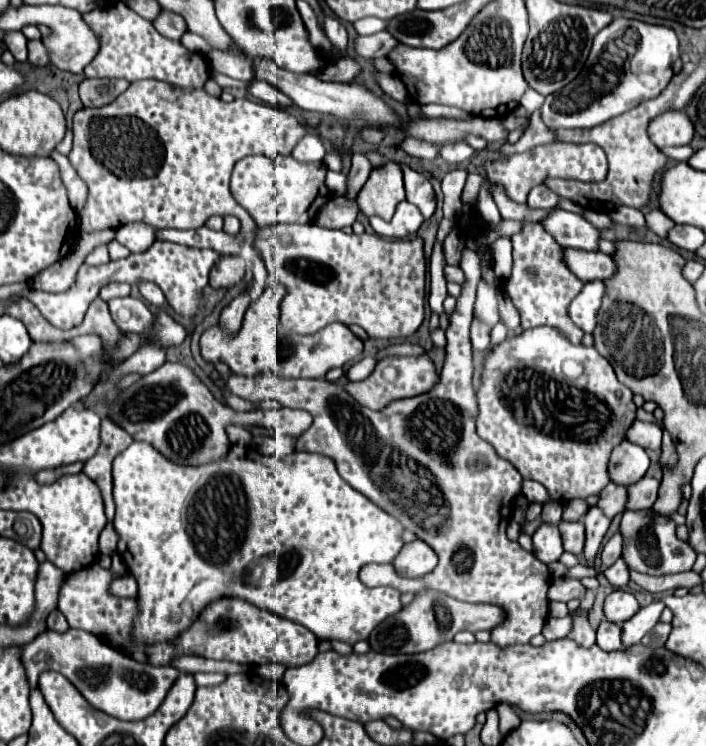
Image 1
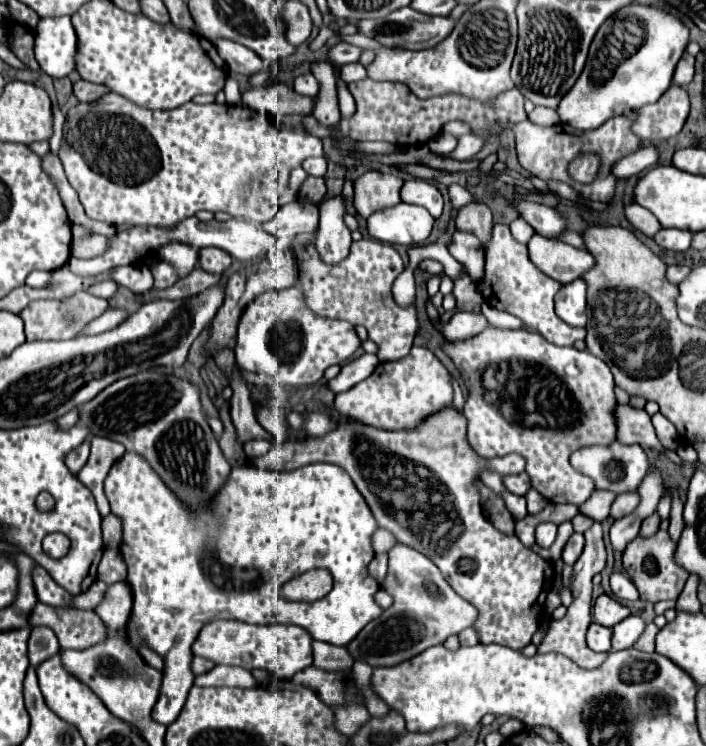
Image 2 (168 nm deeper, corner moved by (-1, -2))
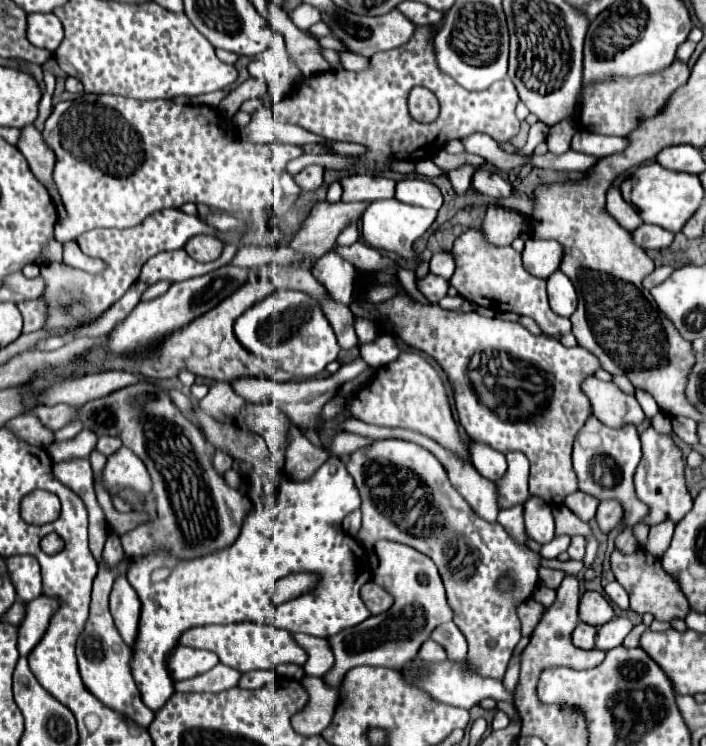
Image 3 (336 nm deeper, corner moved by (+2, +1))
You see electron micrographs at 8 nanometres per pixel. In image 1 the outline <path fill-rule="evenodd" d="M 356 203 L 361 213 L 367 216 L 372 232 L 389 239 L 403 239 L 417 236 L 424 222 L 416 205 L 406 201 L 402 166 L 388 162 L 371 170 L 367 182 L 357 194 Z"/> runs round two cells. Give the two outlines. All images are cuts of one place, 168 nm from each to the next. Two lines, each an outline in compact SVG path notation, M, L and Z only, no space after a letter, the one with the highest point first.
M388 161L371 170L356 198L361 213L384 220L392 219L397 204L402 201L406 201L402 166Z
M410 201L398 203L391 220L371 216L368 219L372 232L389 239L403 239L417 236L424 222L423 215L416 205Z

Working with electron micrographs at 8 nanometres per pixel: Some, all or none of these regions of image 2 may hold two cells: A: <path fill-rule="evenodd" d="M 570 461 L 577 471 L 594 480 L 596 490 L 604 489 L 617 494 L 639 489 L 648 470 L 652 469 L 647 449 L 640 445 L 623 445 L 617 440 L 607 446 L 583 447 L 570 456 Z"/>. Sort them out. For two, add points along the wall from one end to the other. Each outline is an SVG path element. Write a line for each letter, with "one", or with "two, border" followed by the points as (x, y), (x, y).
A: one

